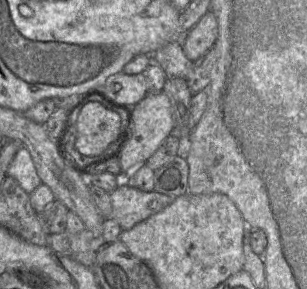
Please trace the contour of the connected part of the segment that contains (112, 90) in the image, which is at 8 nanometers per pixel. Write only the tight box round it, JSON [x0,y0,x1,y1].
[102,72,148,107]

